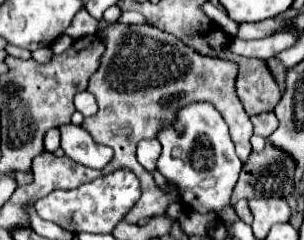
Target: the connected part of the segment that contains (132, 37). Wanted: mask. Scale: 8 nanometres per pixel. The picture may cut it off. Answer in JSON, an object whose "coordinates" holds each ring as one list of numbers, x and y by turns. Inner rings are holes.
{"coordinates":[[113,23,101,31,97,37,105,43,105,53,101,57,99,69,93,73,89,81,89,91,95,95,99,103,99,111,93,117,83,121,83,129,101,145,109,145,113,149,111,163,101,171,107,175,121,167,133,171,141,181,143,195,139,203,125,215,125,221,137,223,145,217,165,215,167,207,173,201,179,201,179,191,165,193,155,185,153,175,135,157,135,147,141,139,151,139,157,135,159,127,173,121,175,111,187,103,195,101,209,101,217,107,223,115,225,123,229,125,229,133,235,143,236,154,246,163,252,152,251,135,253,125,249,115,241,107,239,97,235,95,233,81,237,77,237,65,225,59,213,59,197,55,191,47,187,47,181,39,173,37,171,33,159,31,151,25,123,25]]}

